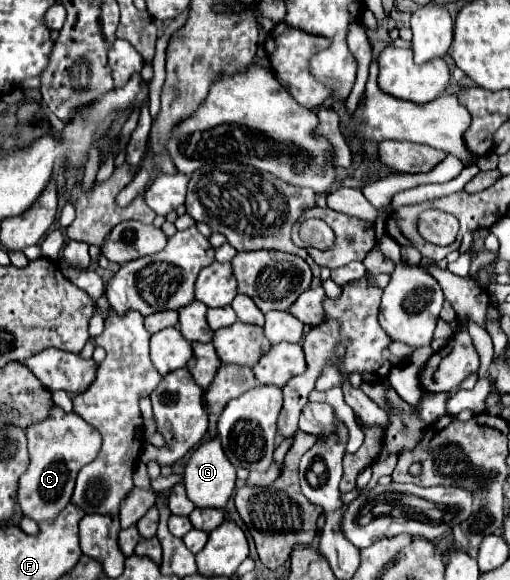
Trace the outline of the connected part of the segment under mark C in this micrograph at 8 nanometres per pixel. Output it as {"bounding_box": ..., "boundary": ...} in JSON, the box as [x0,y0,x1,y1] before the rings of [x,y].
{"bounding_box":[17,403,101,523],"boundary":[[[53,403],[47,419],[27,427],[27,441],[31,463],[19,479],[17,501],[21,511],[39,523],[41,519],[55,519],[55,515],[59,515],[71,501],[75,477],[83,465],[97,457],[101,449],[101,435],[77,413],[65,413]]]}

